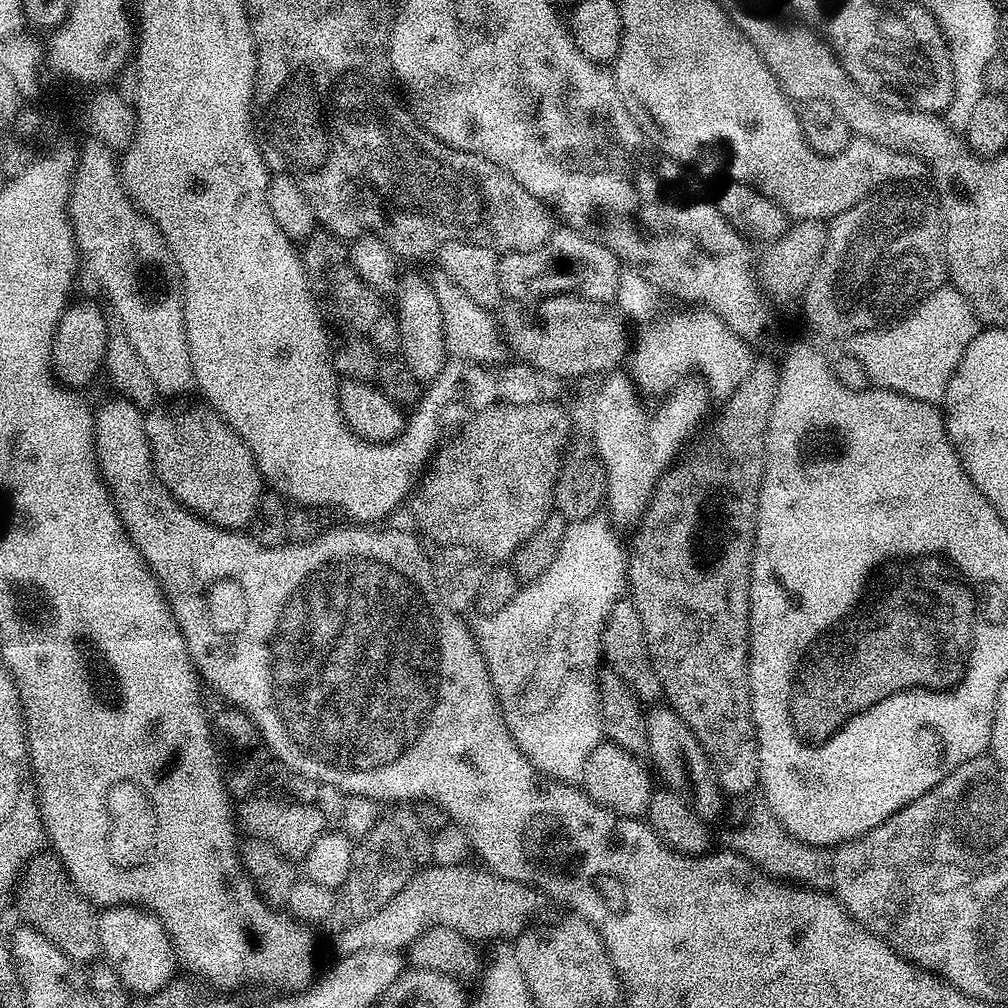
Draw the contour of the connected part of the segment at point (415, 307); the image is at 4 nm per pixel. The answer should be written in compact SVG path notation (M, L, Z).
M408 272L404 276L403 273L398 280L399 296L400 305L394 309L398 330L402 330L402 346L399 355L422 382L438 380L440 371L450 359L450 353L442 330L442 306L438 306L432 281L427 275L419 276L416 272Z

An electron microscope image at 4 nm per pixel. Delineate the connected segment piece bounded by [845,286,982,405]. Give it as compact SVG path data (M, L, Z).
M941 286L935 288L926 299L921 300L911 312L903 318L883 327L865 332L856 332L845 341L846 352L857 358L866 368L871 383L878 388L888 388L910 398L925 400L928 404L939 405L946 394L946 386L950 386L950 378L962 362L962 354L966 354L966 346L974 342L982 325L976 319L970 302L957 288Z

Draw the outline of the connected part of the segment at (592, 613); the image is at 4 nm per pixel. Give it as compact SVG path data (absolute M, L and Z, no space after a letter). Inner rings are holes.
M597 514L585 520L573 520L565 527L564 537L558 546L558 554L554 554L554 562L550 562L546 574L542 574L536 580L529 580L520 589L520 593L498 614L482 614L476 612L467 617L466 623L472 629L472 637L478 642L478 646L484 655L486 666L490 670L492 685L496 691L496 698L500 701L500 711L504 713L504 721L514 738L514 742L526 754L526 758L541 774L550 776L554 780L576 782L583 777L586 758L602 742L602 725L600 722L600 686L598 683L598 669L602 664L602 641L604 638L604 624L616 601L625 595L628 588L628 556L626 548L620 545L616 537L617 529L607 515Z

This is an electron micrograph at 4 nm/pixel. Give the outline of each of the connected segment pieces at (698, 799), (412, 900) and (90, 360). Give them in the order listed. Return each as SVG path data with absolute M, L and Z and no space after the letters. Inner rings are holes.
M652 706L647 709L644 721L646 722L646 738L648 739L647 759L652 759L651 767L656 767L655 775L665 780L667 787L671 791L683 793L686 791L687 799L690 801L694 811L700 815L700 819L705 822L713 822L724 812L724 800L726 801L726 793L720 788L720 784L716 780L716 775L712 769L712 764L708 760L708 756L702 750L702 746L698 742L698 738L694 738L694 734L690 730L690 726L686 726L684 719L676 713L676 709L671 706L663 706L664 708L656 708L660 706Z
M471 863L459 864L458 866L424 866L419 869L406 882L406 886L402 886L402 890L398 890L398 894L394 894L394 898L390 898L390 902L386 902L386 906L382 906L382 910L378 910L369 916L361 916L349 928L344 928L336 936L336 948L339 955L350 956L358 951L390 951L399 953L402 948L404 950L411 949L419 936L426 934L426 930L437 928L438 926L446 926L458 930L458 934L462 934L468 940L473 942L481 942L480 940L500 940L496 942L508 942L520 935L525 928L529 927L544 912L544 904L546 900L537 889L530 884L519 884L513 880L507 880L498 875L497 872L489 872L483 866L475 866L472 868Z
M88 300L69 303L56 323L56 333L52 339L52 371L61 384L73 389L84 387L101 374L107 354L108 326L104 317L105 309L91 304Z

